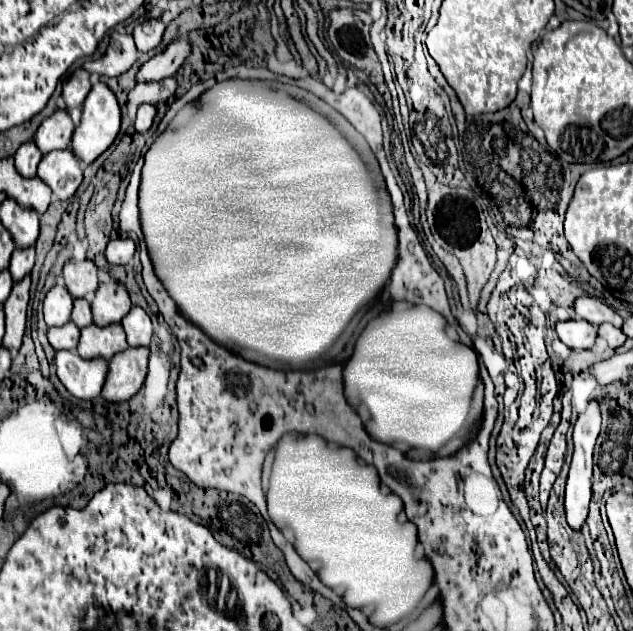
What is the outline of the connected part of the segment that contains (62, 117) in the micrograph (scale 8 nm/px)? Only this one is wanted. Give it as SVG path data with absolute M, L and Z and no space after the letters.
M66 110L54 112L50 118L46 118L40 128L36 130L34 144L42 154L48 154L52 150L64 150L70 146L70 138L74 132L74 124Z

